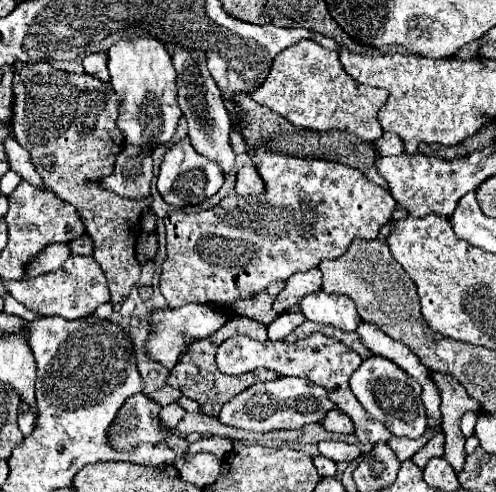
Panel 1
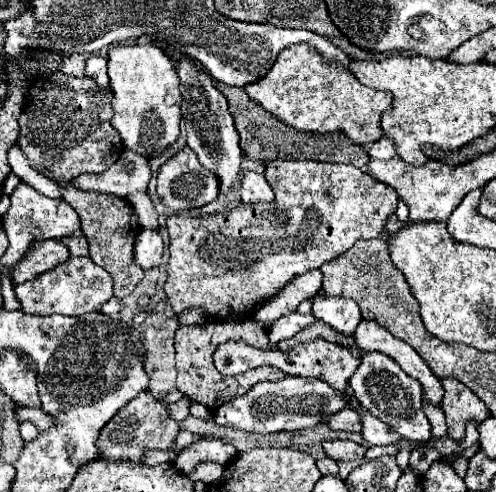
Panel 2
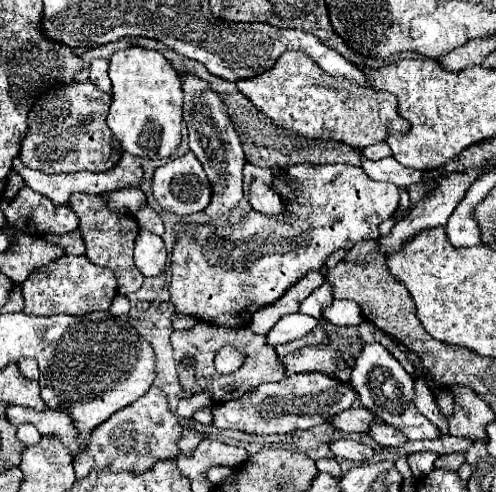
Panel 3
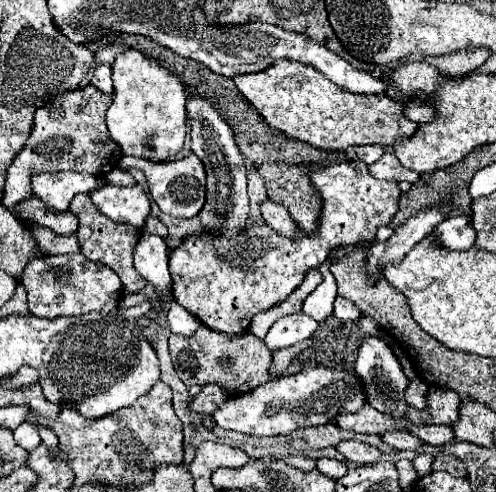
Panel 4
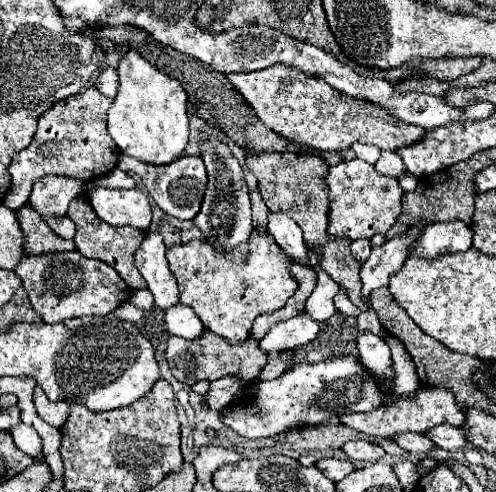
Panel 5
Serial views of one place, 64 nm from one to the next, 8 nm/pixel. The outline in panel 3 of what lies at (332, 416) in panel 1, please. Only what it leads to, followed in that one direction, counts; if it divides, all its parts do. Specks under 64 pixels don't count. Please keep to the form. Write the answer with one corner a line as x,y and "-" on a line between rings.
348,408
332,418
332,426
336,426
342,432
368,432
370,424
374,420
374,414
366,408

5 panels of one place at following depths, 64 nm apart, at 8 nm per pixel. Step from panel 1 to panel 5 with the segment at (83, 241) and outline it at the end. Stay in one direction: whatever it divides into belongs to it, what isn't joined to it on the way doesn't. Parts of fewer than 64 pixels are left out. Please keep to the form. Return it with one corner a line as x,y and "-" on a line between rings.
22,206
18,212
20,228
26,236
26,254
48,254
48,252
64,252
76,250
74,240
64,240
56,236
48,224
40,218
40,214
28,206

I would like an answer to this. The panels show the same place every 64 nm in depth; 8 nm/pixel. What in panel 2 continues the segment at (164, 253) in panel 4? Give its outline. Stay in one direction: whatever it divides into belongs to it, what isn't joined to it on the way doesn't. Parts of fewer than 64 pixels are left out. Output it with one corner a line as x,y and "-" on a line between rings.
142,230
136,240
136,246
134,246
136,262
142,268
158,266
162,252
164,252
164,246
162,246
162,238
160,238
158,230

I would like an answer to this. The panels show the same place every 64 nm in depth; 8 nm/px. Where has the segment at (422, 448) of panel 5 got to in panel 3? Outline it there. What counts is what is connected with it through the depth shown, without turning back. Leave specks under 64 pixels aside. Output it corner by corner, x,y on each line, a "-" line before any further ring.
380,420
372,422
372,428
368,430
368,436
380,446
400,446
400,444
408,442
408,438
404,434
400,434
396,428
392,428
392,426
388,426

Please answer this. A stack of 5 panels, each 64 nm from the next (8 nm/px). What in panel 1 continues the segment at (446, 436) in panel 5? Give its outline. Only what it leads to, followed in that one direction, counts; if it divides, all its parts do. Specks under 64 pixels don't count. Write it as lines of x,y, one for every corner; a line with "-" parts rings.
372,356
362,360
358,370
350,376
350,388
364,410
372,418
380,420
394,436
420,438
426,432
426,412
420,400
422,386
388,358

